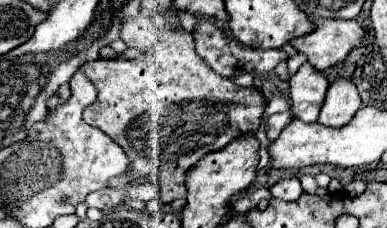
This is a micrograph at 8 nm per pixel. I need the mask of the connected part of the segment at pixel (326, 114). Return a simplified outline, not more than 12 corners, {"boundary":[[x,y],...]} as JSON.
{"boundary":[[337,79],[317,121],[343,127],[353,119],[361,99],[357,87]]}

